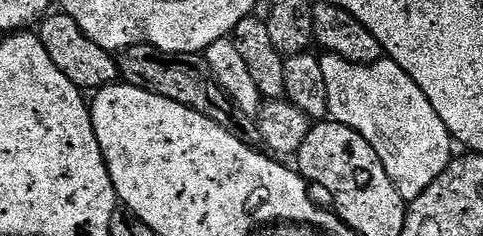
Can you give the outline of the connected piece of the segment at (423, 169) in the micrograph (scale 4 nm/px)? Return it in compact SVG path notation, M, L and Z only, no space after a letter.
M324 53L319 58L319 63L321 73L325 75L325 92L329 96L328 115L334 121L345 124L361 136L365 136L365 140L369 140L381 164L385 164L389 180L393 180L397 192L401 192L405 200L421 196L421 192L425 192L425 188L429 188L429 184L433 184L433 180L437 180L441 172L445 172L453 157L451 134L445 128L441 116L433 112L433 104L429 104L425 92L417 88L417 84L411 79L409 72L405 72L405 68L401 68L386 56L373 64L353 64L349 60L341 60L341 56L336 54Z

